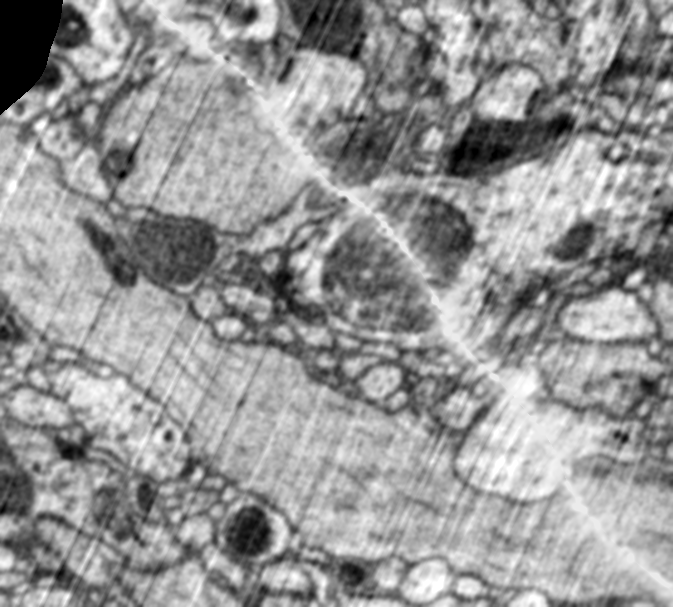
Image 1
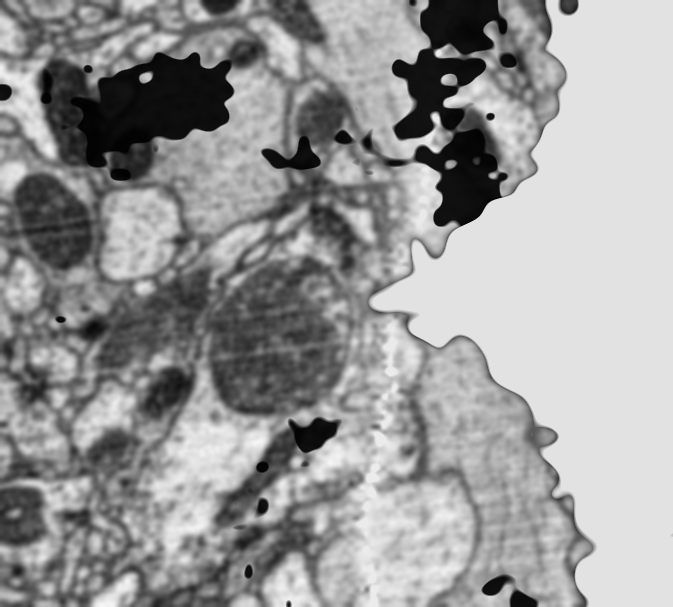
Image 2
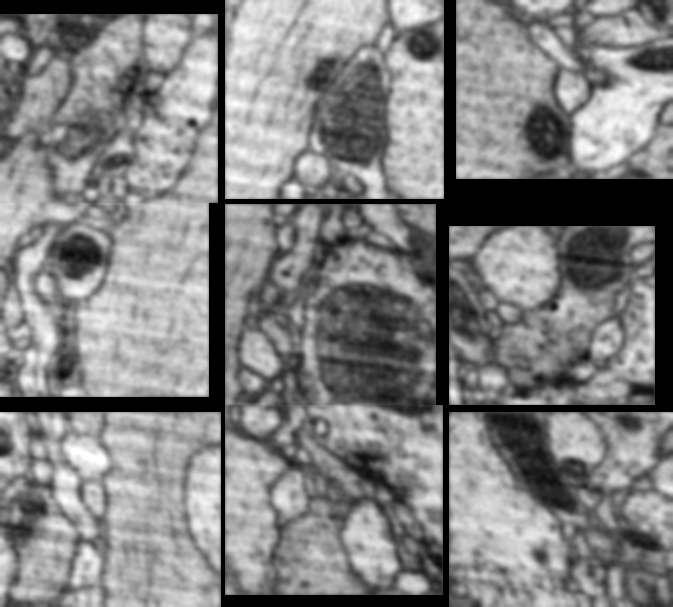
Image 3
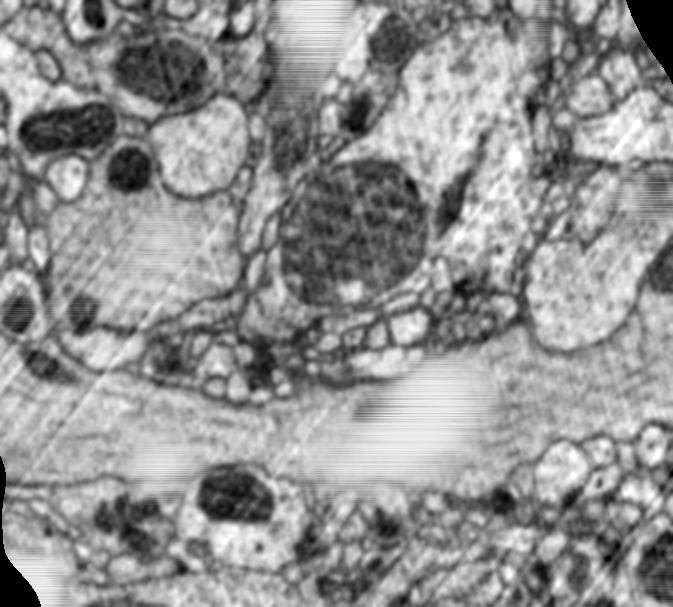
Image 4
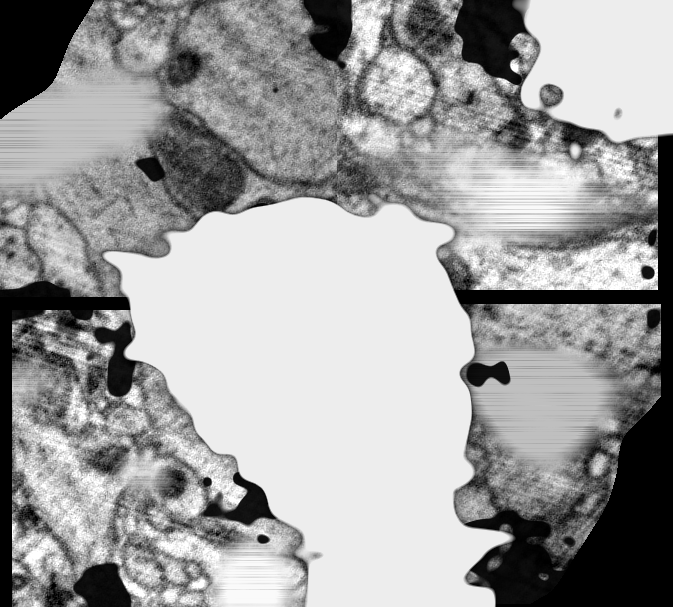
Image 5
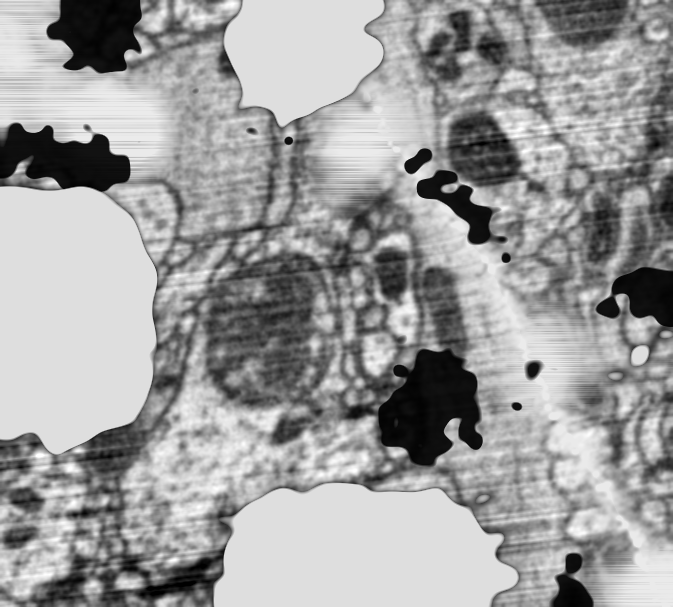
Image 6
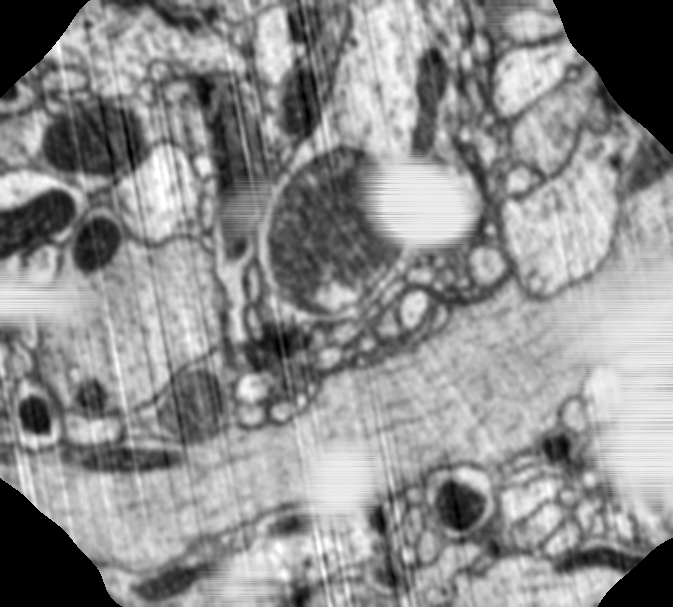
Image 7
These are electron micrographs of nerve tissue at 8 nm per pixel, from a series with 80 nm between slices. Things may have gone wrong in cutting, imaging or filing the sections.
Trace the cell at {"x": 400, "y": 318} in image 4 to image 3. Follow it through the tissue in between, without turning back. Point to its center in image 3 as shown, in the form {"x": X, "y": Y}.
{"x": 257, "y": 353}

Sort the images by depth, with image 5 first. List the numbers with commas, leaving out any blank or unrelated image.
5, 3, 1, 7, 2, 4, 6

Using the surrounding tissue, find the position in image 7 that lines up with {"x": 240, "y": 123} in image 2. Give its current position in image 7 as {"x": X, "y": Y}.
{"x": 145, "y": 344}

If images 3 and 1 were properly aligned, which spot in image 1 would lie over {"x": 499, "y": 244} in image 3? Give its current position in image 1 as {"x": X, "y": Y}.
{"x": 289, "y": 104}

